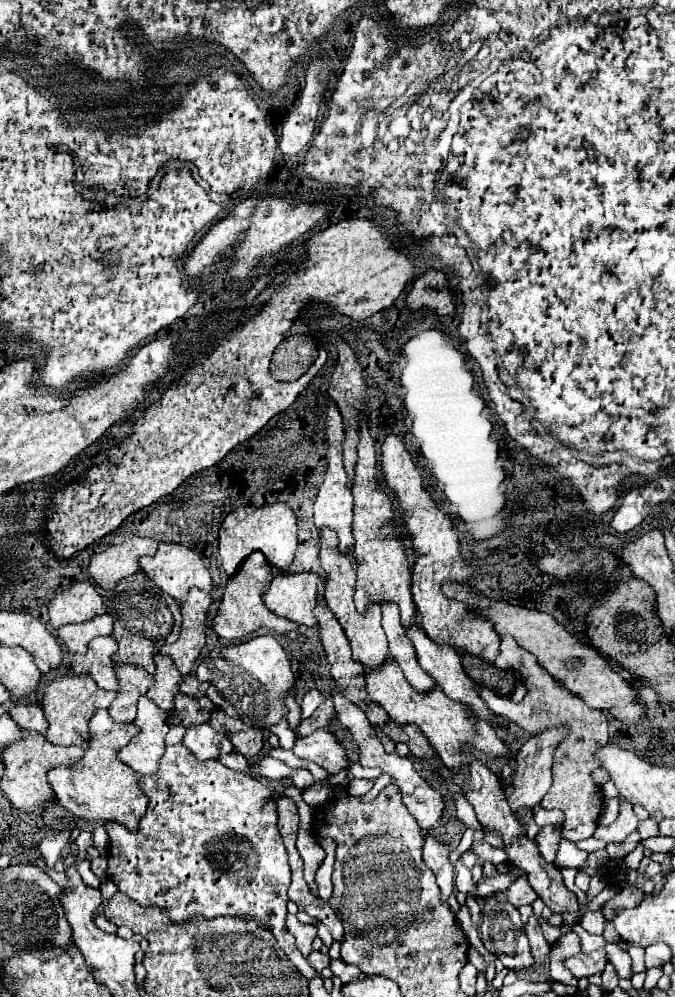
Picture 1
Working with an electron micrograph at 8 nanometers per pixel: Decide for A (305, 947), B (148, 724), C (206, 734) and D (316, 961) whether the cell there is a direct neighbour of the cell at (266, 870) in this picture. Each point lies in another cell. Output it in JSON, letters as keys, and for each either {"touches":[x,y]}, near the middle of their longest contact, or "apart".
{"A":{"touches":[293,937]},"B":{"touches":[156,766]},"C":{"touches":[195,756]},"D":{"touches":[311,965]}}

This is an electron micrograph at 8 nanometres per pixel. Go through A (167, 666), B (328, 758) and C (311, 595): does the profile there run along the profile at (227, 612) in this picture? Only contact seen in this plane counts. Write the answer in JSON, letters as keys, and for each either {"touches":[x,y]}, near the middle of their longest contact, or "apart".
{"A":"apart","B":"apart","C":{"touches":[272,610]}}

